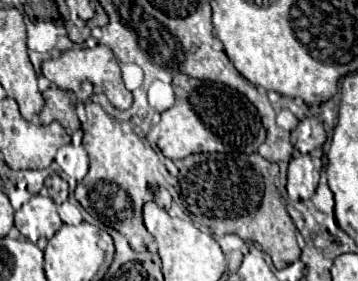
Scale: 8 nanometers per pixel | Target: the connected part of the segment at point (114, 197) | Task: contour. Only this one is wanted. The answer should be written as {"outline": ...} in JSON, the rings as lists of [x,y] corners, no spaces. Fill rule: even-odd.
{"outline":[[[86,103],[86,115],[88,129],[84,131],[82,143],[90,157],[90,171],[78,183],[74,195],[92,217],[122,233],[134,251],[144,251],[152,241],[152,235],[144,227],[142,205],[146,201],[156,201],[158,205],[170,207],[170,173],[150,145],[142,143],[134,131],[124,133],[100,105]]]}

